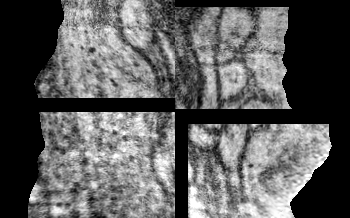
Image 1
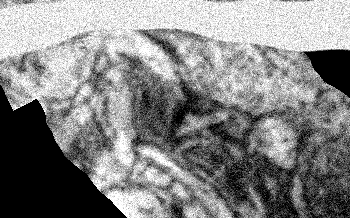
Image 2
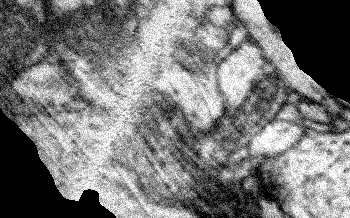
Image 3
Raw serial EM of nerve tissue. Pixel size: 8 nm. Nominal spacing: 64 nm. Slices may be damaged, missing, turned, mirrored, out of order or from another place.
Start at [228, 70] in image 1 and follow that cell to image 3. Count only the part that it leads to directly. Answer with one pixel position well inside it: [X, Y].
[212, 37]

